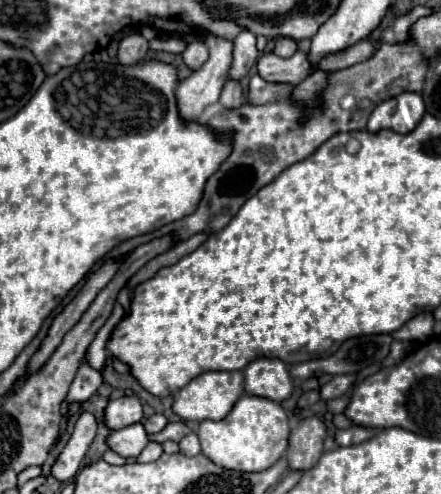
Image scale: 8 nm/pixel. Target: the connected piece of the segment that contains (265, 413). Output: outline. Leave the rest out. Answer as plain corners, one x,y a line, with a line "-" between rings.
250,394
240,396
226,418
218,422
204,420
198,430
202,454
218,466
238,472
260,472
270,468
286,452
288,434
290,426
284,408
278,402

